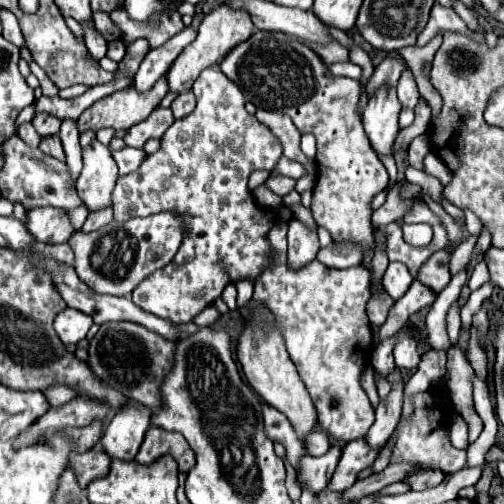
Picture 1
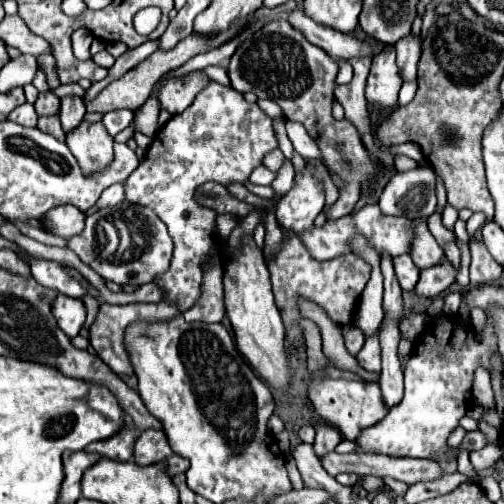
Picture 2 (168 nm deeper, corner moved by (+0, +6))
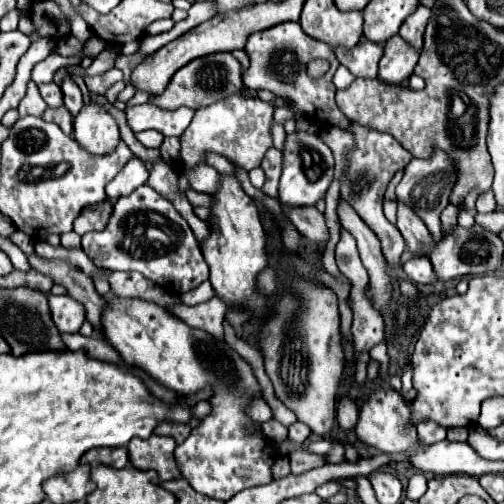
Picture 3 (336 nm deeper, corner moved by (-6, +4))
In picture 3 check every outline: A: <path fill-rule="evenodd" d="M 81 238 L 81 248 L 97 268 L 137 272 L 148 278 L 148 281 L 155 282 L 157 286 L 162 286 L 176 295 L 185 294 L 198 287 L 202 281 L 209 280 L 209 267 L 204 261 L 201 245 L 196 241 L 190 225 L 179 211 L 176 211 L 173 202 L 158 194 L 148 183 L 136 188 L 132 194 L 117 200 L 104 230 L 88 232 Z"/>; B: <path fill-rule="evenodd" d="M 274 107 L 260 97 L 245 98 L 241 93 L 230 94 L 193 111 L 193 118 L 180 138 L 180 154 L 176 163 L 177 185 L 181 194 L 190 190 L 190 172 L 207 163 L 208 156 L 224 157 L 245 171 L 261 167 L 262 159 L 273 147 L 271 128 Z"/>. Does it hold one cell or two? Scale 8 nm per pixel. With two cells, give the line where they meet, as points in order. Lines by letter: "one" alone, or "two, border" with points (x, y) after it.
A: one
B: one

